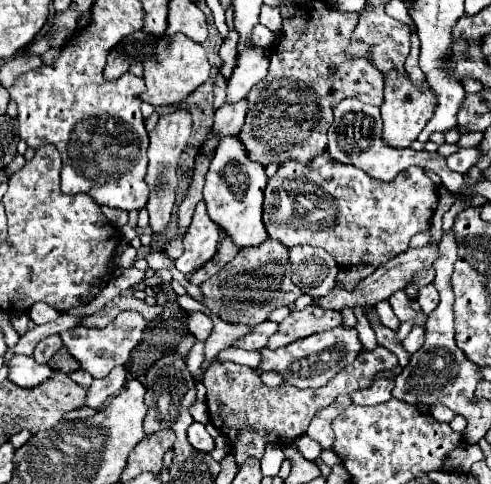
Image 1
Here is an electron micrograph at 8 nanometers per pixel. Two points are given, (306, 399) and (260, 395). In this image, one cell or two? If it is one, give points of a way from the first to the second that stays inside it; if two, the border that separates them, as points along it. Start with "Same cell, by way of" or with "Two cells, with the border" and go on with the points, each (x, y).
Same cell, by way of (272, 400)

